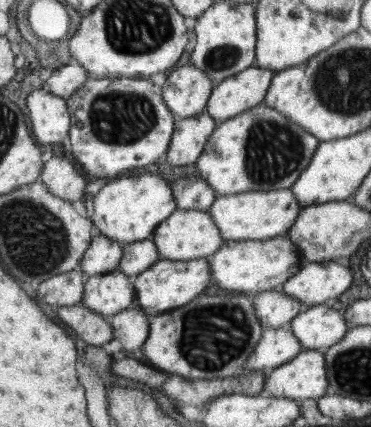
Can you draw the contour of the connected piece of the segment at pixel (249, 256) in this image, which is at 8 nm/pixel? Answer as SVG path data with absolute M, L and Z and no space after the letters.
M286 234L264 241L225 240L221 249L210 258L215 287L228 289L228 291L240 291L240 293L248 293L248 295L281 287L301 269L303 264L296 244Z

